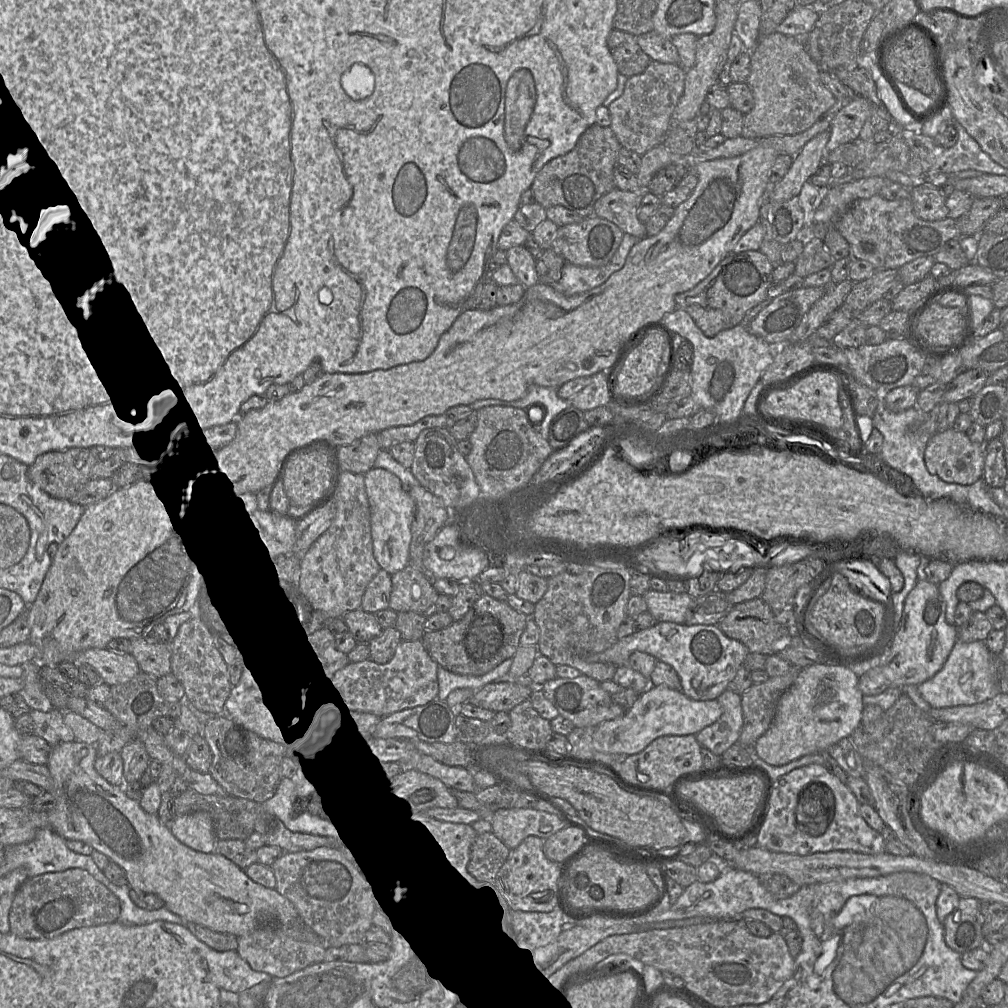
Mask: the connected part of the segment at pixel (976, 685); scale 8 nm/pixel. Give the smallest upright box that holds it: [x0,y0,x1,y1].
[918,640,1000,708]

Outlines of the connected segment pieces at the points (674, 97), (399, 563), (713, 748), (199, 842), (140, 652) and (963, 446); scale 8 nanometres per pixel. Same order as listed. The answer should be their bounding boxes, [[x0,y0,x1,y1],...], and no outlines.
[[608,61,686,156],[364,468,415,575],[696,690,743,756],[169,811,216,853],[129,638,171,679],[924,428,984,485]]

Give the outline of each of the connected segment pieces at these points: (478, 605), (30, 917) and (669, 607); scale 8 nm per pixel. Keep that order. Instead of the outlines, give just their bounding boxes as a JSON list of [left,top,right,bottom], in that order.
[[421,594,528,676],[9,868,119,939],[643,590,694,623]]

